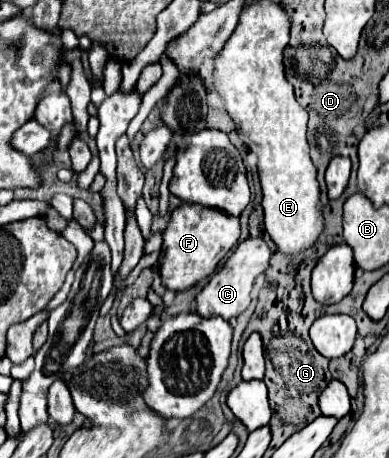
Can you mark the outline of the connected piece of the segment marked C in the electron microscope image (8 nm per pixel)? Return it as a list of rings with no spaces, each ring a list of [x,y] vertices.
[[[260,236],[244,240],[236,248],[236,252],[226,260],[224,268],[218,274],[214,274],[210,282],[202,288],[202,292],[196,296],[196,312],[204,318],[222,316],[224,320],[240,316],[250,306],[250,300],[252,300],[250,292],[252,292],[254,280],[258,274],[262,274],[268,268],[268,260],[270,260],[270,248]]]

